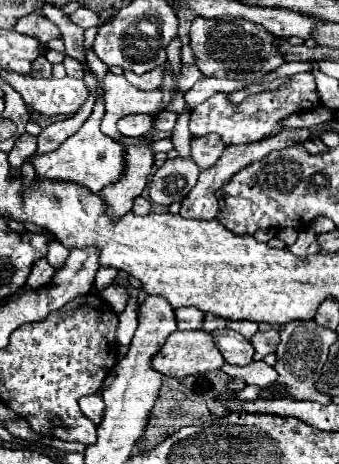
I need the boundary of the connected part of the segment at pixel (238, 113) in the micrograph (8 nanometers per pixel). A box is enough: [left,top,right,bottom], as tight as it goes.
[190,72,320,146]

